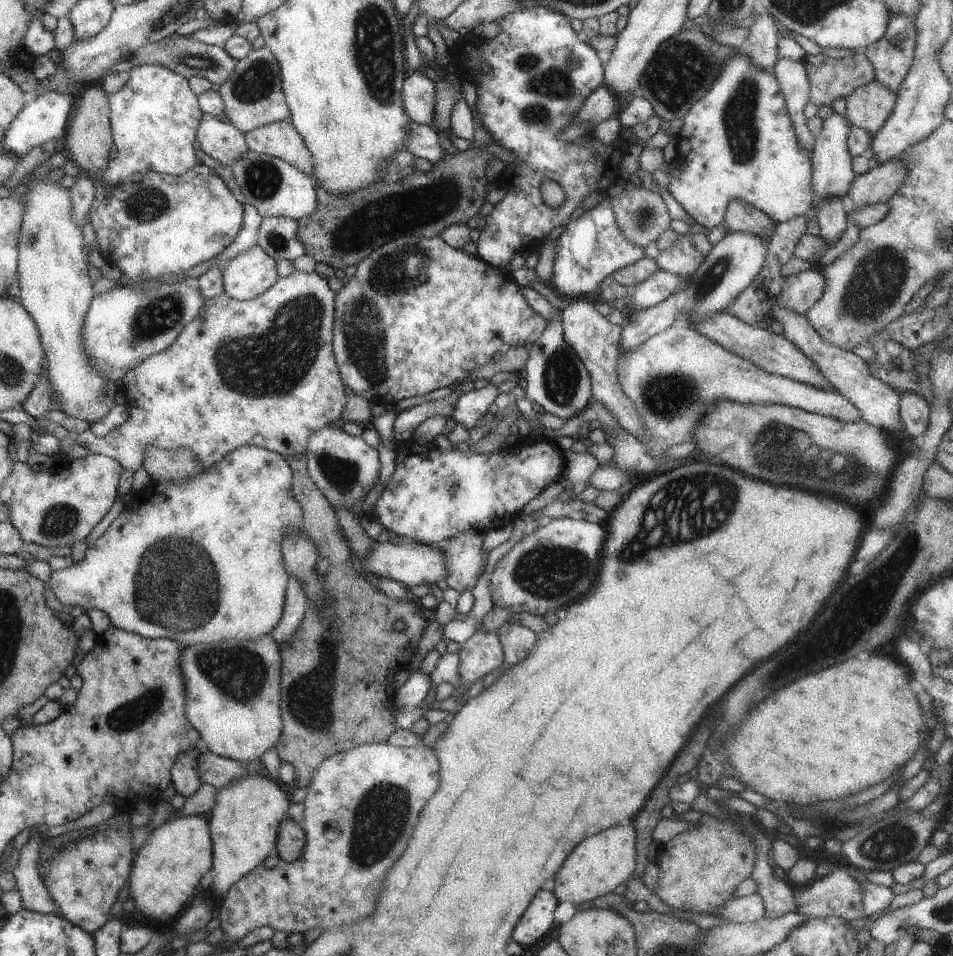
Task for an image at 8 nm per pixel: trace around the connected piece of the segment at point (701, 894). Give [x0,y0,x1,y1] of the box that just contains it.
[653,816,755,914]

